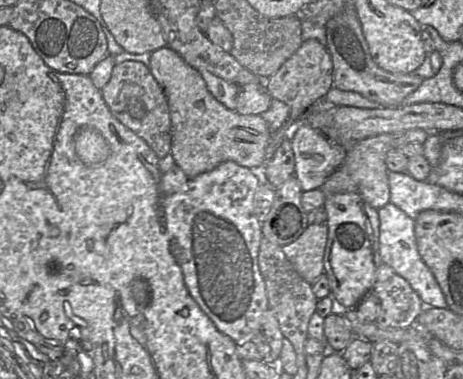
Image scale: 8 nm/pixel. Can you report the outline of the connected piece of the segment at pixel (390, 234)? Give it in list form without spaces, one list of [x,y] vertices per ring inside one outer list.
[[[392,203],[377,210],[379,217],[379,255],[382,262],[403,277],[418,294],[425,307],[447,308],[444,295],[433,273],[424,263],[417,249],[415,222]]]

